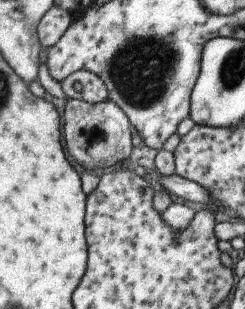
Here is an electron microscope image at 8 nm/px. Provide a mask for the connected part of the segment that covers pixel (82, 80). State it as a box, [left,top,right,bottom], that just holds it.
[60,70,108,104]

